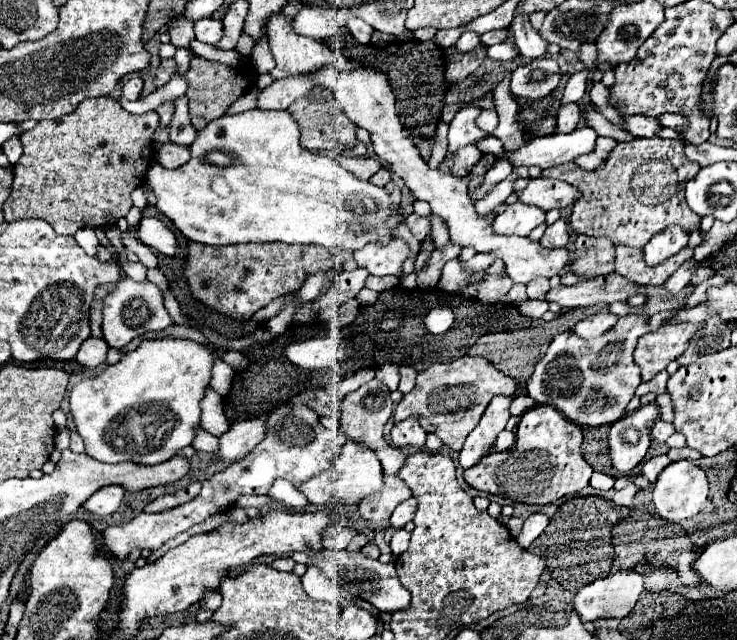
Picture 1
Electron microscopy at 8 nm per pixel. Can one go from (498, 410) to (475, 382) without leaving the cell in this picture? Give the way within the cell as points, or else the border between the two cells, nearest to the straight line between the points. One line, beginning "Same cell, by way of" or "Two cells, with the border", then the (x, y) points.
Two cells, with the border (460, 452), (465, 444), (465, 439), (479, 424), (489, 403), (499, 395), (514, 396)

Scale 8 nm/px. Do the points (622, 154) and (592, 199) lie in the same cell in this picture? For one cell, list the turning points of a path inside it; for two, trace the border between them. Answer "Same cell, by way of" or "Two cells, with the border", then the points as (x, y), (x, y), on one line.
Same cell, by way of (608, 183)

